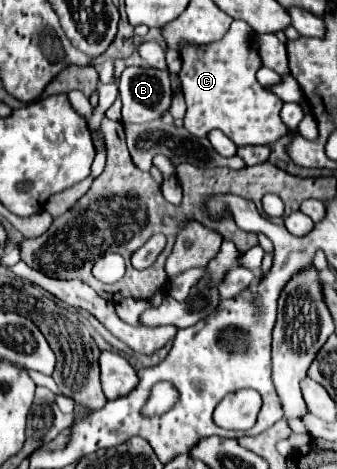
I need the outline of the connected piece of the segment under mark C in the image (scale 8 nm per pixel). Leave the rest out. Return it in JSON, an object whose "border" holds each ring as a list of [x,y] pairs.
{"border":[[[233,20],[229,32],[209,46],[187,46],[181,50],[183,68],[179,72],[181,90],[187,102],[185,128],[193,136],[207,136],[211,130],[221,130],[237,147],[245,144],[269,144],[287,132],[279,118],[283,102],[265,92],[255,78],[261,66],[259,54],[249,38],[255,32],[241,20]]]}

